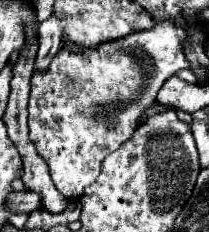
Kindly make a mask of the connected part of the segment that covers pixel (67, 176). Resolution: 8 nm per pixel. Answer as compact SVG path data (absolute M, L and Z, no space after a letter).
M157 23L151 29L135 31L133 35L101 43L89 53L59 49L45 71L33 71L29 97L29 139L35 145L37 153L49 165L51 179L59 187L59 193L65 195L69 201L79 199L85 187L95 183L105 155L133 137L139 125L139 117L151 105L155 105L155 97L161 85L179 69L189 67L189 61L181 51L181 39L185 39L185 35L181 35L181 31L173 27L173 23Z

